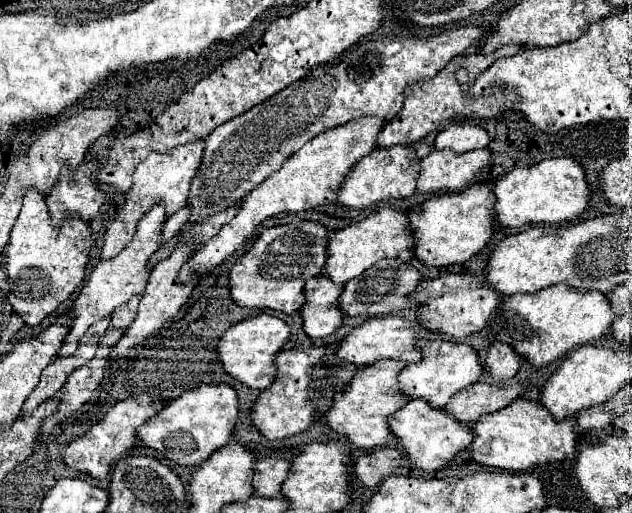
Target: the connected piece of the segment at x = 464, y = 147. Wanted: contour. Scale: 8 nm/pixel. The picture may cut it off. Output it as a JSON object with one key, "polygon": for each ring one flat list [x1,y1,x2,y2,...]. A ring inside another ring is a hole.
{"polygon":[[452,124,436,136,434,146,436,146,436,150,450,148,450,150,462,154,462,152,486,148,488,142,490,142,490,138,484,128,470,126,470,124]]}

